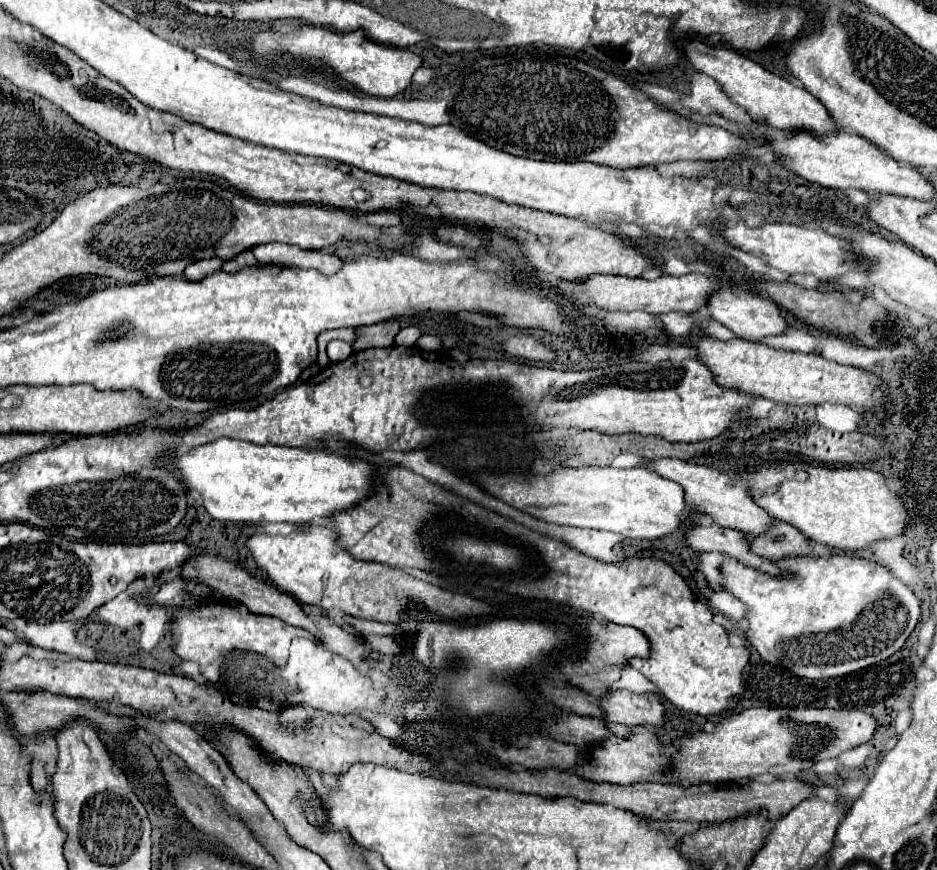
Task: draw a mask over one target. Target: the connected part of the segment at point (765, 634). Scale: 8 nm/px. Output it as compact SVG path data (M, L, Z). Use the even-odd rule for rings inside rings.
M832 555L790 557L776 561L776 565L784 569L786 575L774 577L728 557L722 565L724 589L748 605L748 641L756 647L762 659L780 665L798 677L830 679L880 663L902 649L920 619L918 597L886 567L874 561L854 555Z

